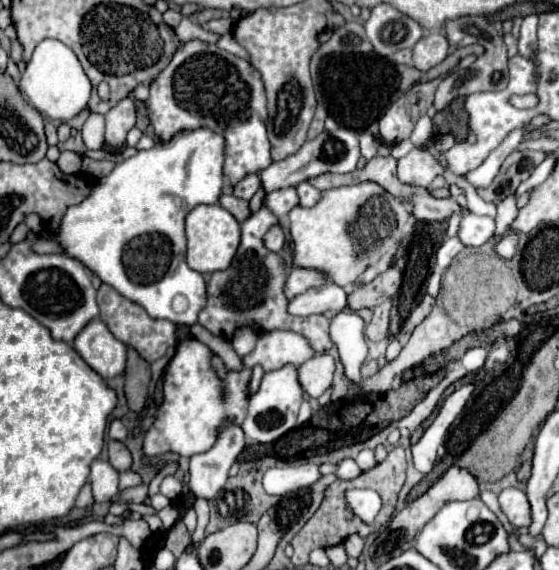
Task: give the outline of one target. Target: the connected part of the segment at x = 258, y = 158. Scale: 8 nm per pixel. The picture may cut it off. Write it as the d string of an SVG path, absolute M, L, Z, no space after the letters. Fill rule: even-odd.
M200 39L186 41L178 47L172 61L166 65L166 69L150 83L150 97L146 101L148 119L154 127L154 133L160 141L170 141L178 131L194 131L198 127L206 127L226 139L226 151L224 151L224 177L232 185L242 181L250 173L260 173L266 167L272 165L270 159L270 141L266 131L266 91L264 83L256 71L256 67L236 57L224 49L218 49L216 45L204 43Z

